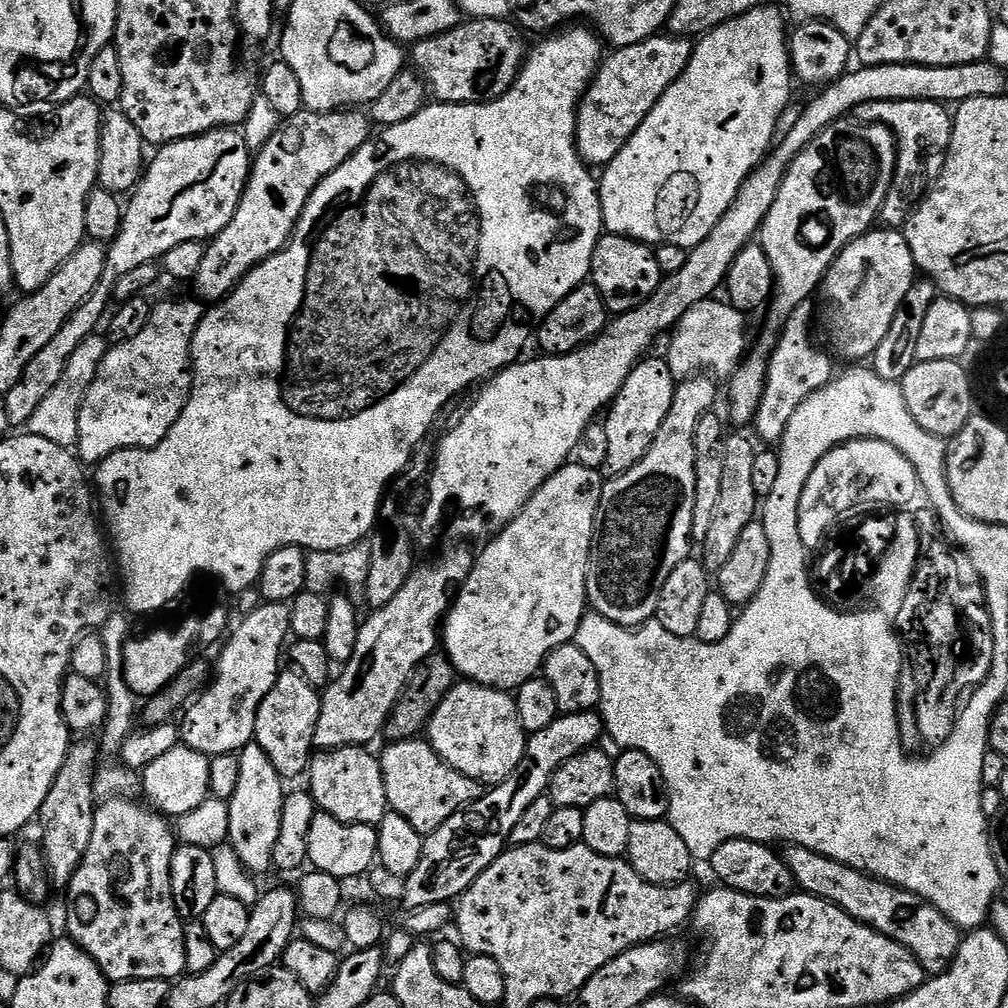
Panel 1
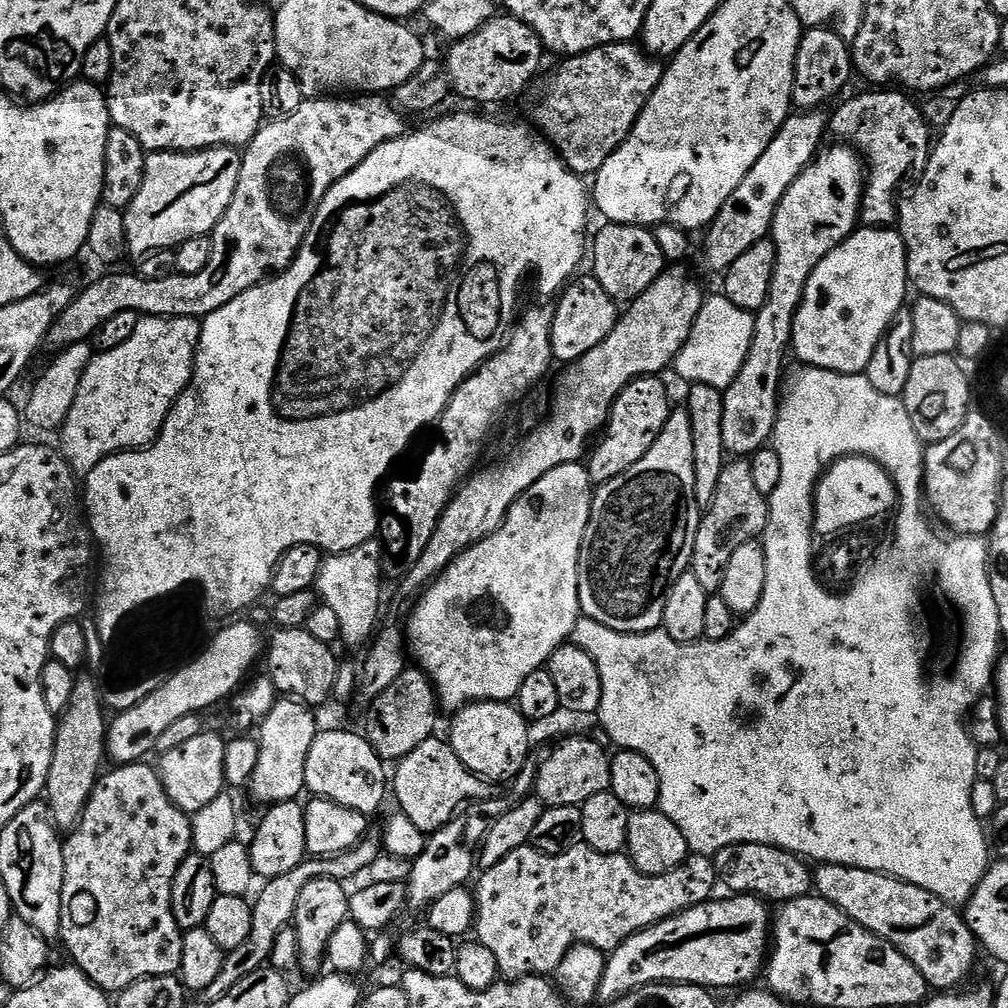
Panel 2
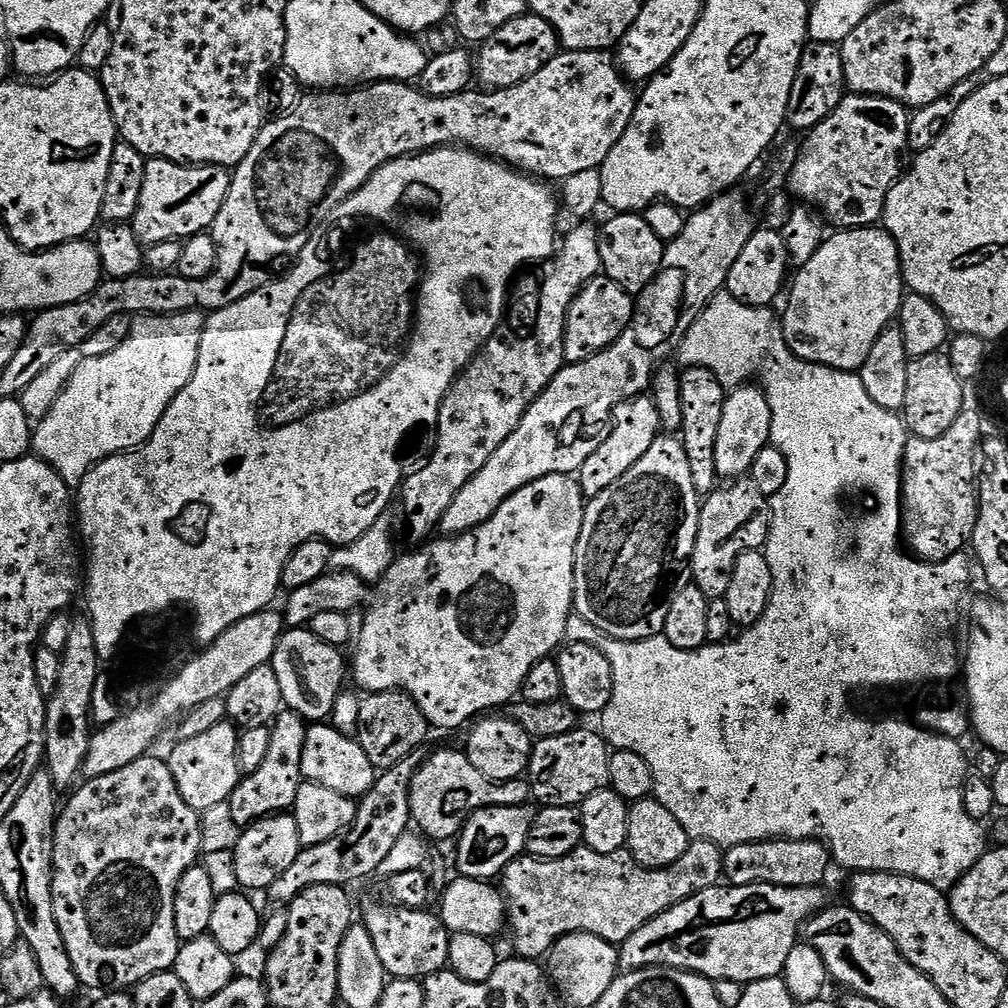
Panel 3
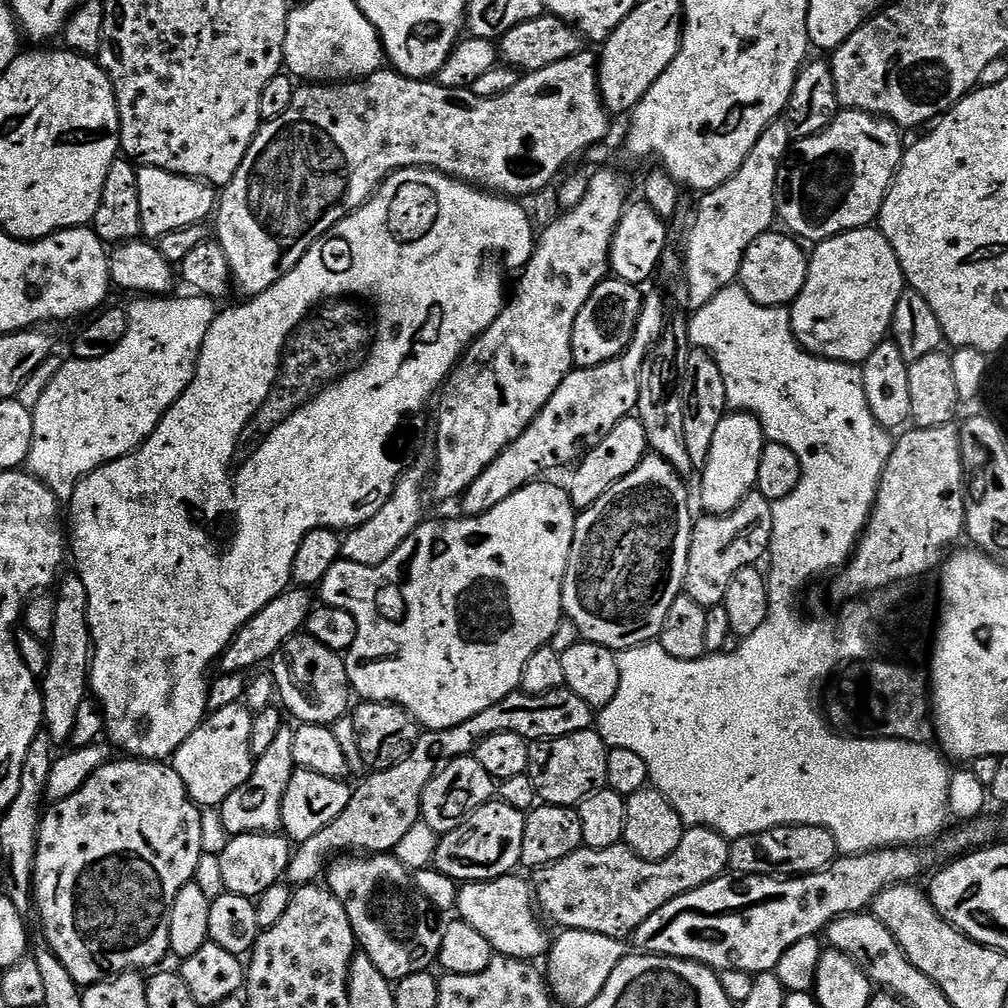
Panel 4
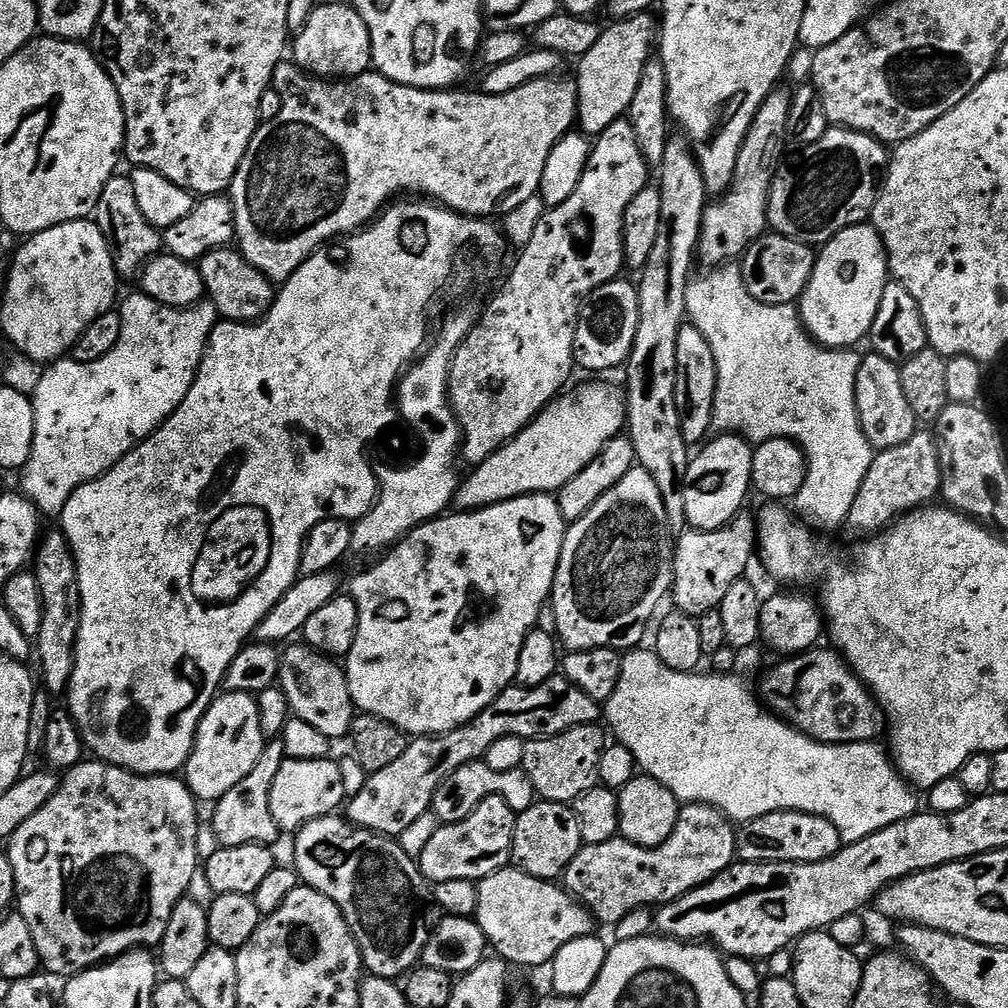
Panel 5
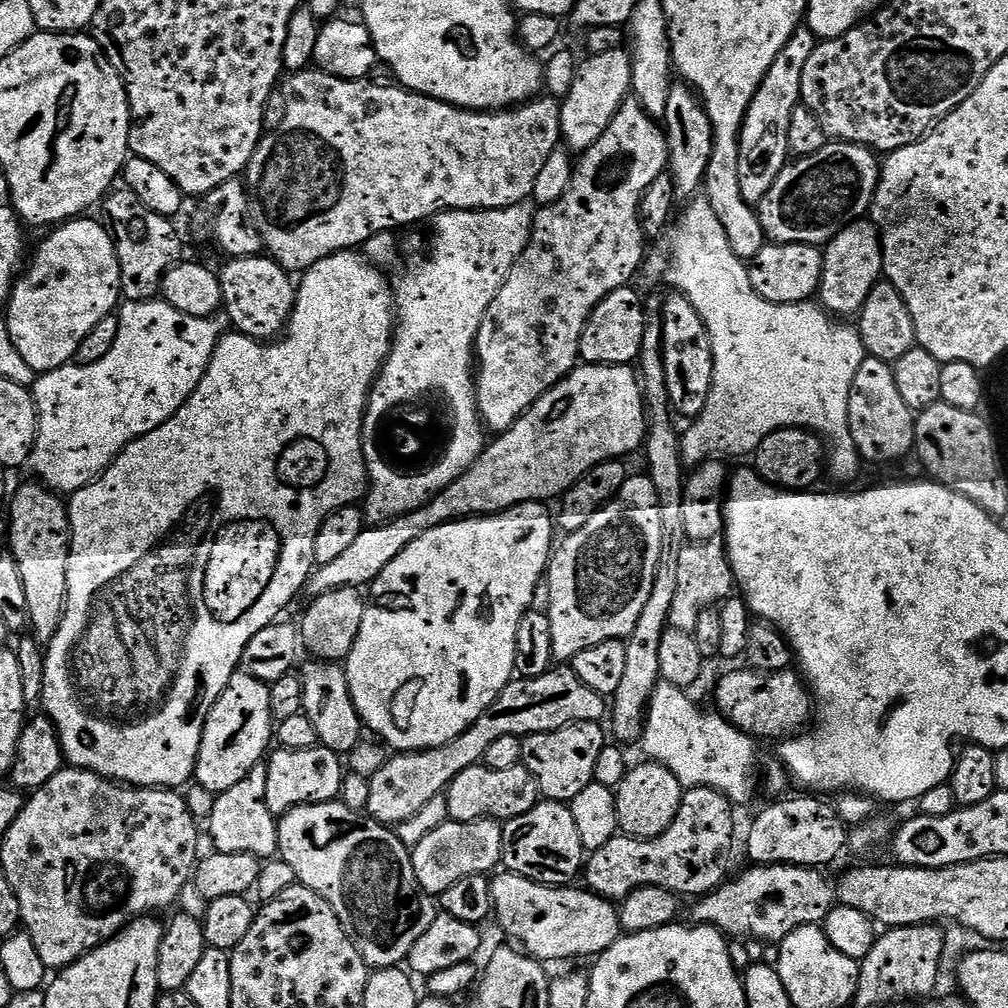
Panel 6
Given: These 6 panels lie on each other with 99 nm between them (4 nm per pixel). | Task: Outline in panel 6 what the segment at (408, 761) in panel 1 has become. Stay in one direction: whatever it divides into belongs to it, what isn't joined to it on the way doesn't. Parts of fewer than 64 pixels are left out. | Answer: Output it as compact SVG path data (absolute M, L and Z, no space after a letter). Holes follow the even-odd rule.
M483 763L470 766L462 770L462 774L454 778L454 782L448 784L446 795L448 820L458 824L475 820L507 822L526 814L526 810L530 810L538 800L536 780L523 764L510 766L510 770L490 770Z

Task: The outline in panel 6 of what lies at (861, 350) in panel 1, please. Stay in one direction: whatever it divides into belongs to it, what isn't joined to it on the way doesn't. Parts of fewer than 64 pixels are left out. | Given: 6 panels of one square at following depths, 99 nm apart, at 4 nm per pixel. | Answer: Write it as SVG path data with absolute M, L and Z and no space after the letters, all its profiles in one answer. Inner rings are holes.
M875 223L849 224L833 240L828 241L823 254L824 269L820 279L819 303L837 318L855 317L866 302L872 287L882 280L884 249L880 246L880 233Z

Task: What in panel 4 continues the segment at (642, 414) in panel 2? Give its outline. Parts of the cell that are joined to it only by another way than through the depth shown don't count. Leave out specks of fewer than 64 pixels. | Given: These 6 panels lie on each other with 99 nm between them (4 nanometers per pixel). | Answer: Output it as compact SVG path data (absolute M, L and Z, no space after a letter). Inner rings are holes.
M633 414L627 416L625 420L620 420L602 442L595 444L593 448L587 449L580 457L578 463L571 469L572 477L566 481L568 496L577 510L583 510L594 506L610 486L622 482L626 474L630 474L639 466L644 457L649 455L650 449L646 430L642 430L642 422L639 416Z

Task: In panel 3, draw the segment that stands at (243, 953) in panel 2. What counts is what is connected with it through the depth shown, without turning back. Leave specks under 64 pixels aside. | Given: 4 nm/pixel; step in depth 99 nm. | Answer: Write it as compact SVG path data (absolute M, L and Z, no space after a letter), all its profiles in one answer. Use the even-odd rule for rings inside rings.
M423 751L411 752L402 762L393 768L385 768L376 777L371 790L362 797L356 809L356 821L340 835L330 838L330 842L322 842L313 848L304 848L294 858L294 866L281 874L278 882L274 882L266 890L277 900L277 905L291 904L302 890L310 890L310 886L323 884L339 884L349 886L355 880L364 880L367 876L376 876L379 873L386 854L402 838L404 832L409 831L412 824L412 811L410 810L410 786L414 774L419 770L426 759Z

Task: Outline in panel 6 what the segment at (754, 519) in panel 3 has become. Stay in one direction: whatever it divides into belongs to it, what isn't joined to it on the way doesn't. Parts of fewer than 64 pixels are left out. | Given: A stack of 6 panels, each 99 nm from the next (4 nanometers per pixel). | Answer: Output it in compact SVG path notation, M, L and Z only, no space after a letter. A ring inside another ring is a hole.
M719 539L685 543L682 554L678 554L678 587L670 606L668 627L695 633L702 610L717 607L733 592L734 577L727 547Z

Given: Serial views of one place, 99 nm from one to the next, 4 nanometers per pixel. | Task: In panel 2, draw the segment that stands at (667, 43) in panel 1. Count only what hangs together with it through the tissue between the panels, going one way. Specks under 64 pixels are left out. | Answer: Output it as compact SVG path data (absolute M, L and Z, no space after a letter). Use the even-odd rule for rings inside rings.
M632 42L607 44L604 48L595 48L582 53L581 56L567 57L561 63L564 65L553 74L552 81L549 82L548 89L536 108L535 127L563 158L569 170L581 178L595 174L604 165L606 158L610 158L614 150L622 146L622 142L636 125L636 119L642 114L646 102L654 94L658 82L662 82L665 65L647 51L639 47L636 49L636 46Z

